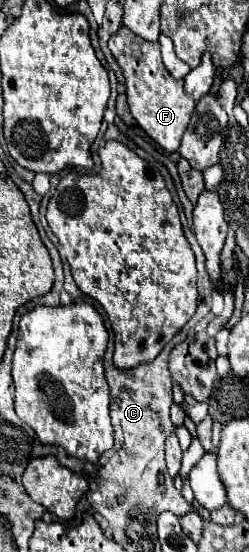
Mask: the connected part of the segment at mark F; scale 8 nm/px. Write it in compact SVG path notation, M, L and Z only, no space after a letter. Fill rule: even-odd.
M120 27L108 41L108 49L112 51L116 63L120 65L124 79L126 79L126 93L130 113L134 115L136 123L166 151L176 151L180 147L180 139L186 131L186 125L192 117L196 107L194 99L184 93L182 81L176 81L164 67L160 57L158 41L150 43L142 37L134 35L130 29Z

